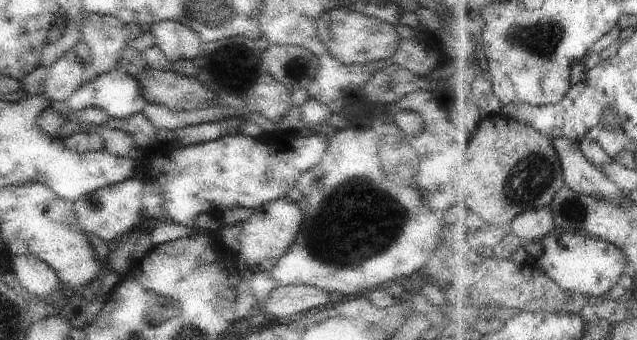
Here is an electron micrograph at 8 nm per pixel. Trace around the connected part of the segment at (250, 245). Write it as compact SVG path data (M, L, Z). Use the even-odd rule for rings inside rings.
M288 196L275 199L265 203L264 206L253 209L252 215L242 224L241 235L239 237L240 250L238 256L242 257L254 273L263 271L270 272L271 269L290 251L296 241L296 235L300 233L302 227L302 211L298 208L298 203L292 201Z

